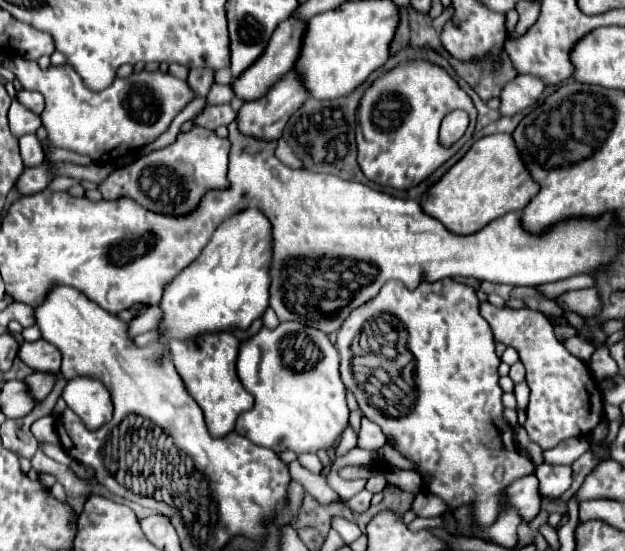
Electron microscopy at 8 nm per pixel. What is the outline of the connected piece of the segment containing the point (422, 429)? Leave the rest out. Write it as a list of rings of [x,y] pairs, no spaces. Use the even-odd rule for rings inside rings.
[[[441,280],[434,283],[423,282],[419,288],[415,288],[415,290],[411,292],[411,290],[407,290],[407,288],[403,286],[403,282],[385,282],[383,288],[381,288],[381,292],[379,292],[371,302],[365,302],[365,304],[359,306],[357,310],[353,310],[351,316],[345,320],[345,324],[343,324],[341,330],[337,332],[337,350],[339,350],[339,354],[341,354],[341,380],[343,380],[343,384],[355,394],[357,404],[359,404],[359,408],[363,410],[363,414],[365,414],[369,420],[373,420],[375,424],[379,424],[379,426],[383,428],[383,434],[385,434],[385,436],[391,436],[391,438],[395,440],[395,448],[397,448],[401,454],[405,454],[407,458],[411,458],[413,462],[417,462],[421,474],[429,474],[429,476],[431,476],[431,482],[429,482],[429,488],[431,488],[431,490],[429,490],[429,492],[437,494],[441,500],[445,500],[445,502],[449,504],[449,512],[445,514],[445,520],[447,520],[445,530],[447,530],[447,532],[455,532],[457,522],[453,520],[451,512],[453,512],[455,508],[463,506],[463,504],[475,504],[475,506],[473,506],[473,514],[475,514],[475,522],[477,522],[477,524],[491,524],[491,522],[495,522],[495,518],[497,518],[497,514],[499,514],[499,506],[501,506],[501,500],[499,500],[501,490],[503,490],[507,484],[511,484],[515,478],[521,478],[521,476],[525,476],[525,474],[531,474],[531,472],[533,472],[533,462],[527,460],[527,458],[523,458],[521,454],[517,454],[515,444],[513,444],[513,430],[511,430],[511,426],[503,420],[503,404],[501,404],[501,394],[503,394],[503,392],[499,390],[499,384],[497,384],[497,380],[499,380],[499,378],[497,378],[497,366],[501,364],[501,360],[499,360],[497,354],[495,354],[495,340],[493,340],[491,328],[487,326],[487,320],[479,314],[479,300],[477,300],[473,288],[469,288],[469,286],[465,286],[465,284],[459,284],[459,282],[455,282],[455,286],[447,286],[447,284],[451,284],[451,282],[449,282],[449,280]],[[379,318],[381,318],[381,322],[383,322],[383,332],[399,332],[399,340],[401,340],[401,342],[409,342],[409,352],[411,352],[413,362],[415,362],[415,376],[413,376],[413,380],[415,380],[415,398],[413,398],[413,400],[409,398],[409,404],[399,404],[399,402],[397,402],[393,408],[391,408],[391,406],[385,406],[385,410],[381,410],[381,408],[377,408],[375,404],[371,404],[367,392],[359,388],[359,384],[357,384],[357,380],[355,380],[355,376],[353,376],[353,370],[351,370],[351,360],[353,360],[351,344],[353,344],[355,336],[359,336],[359,332],[363,330],[363,326],[365,326],[367,322],[375,322],[375,320],[379,320]]]

